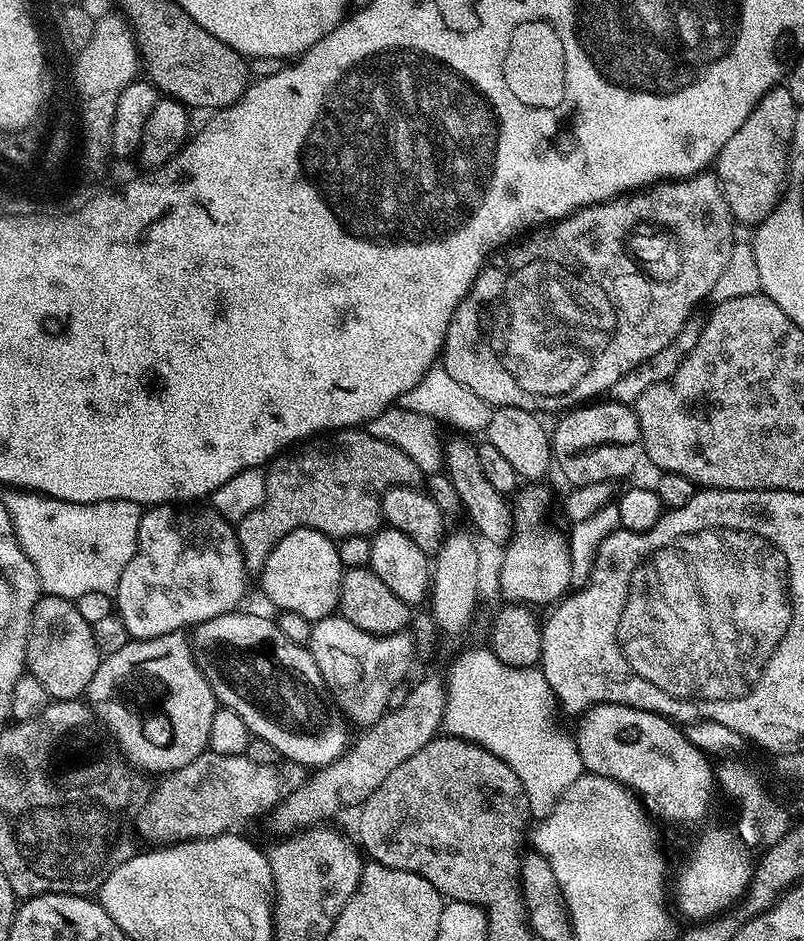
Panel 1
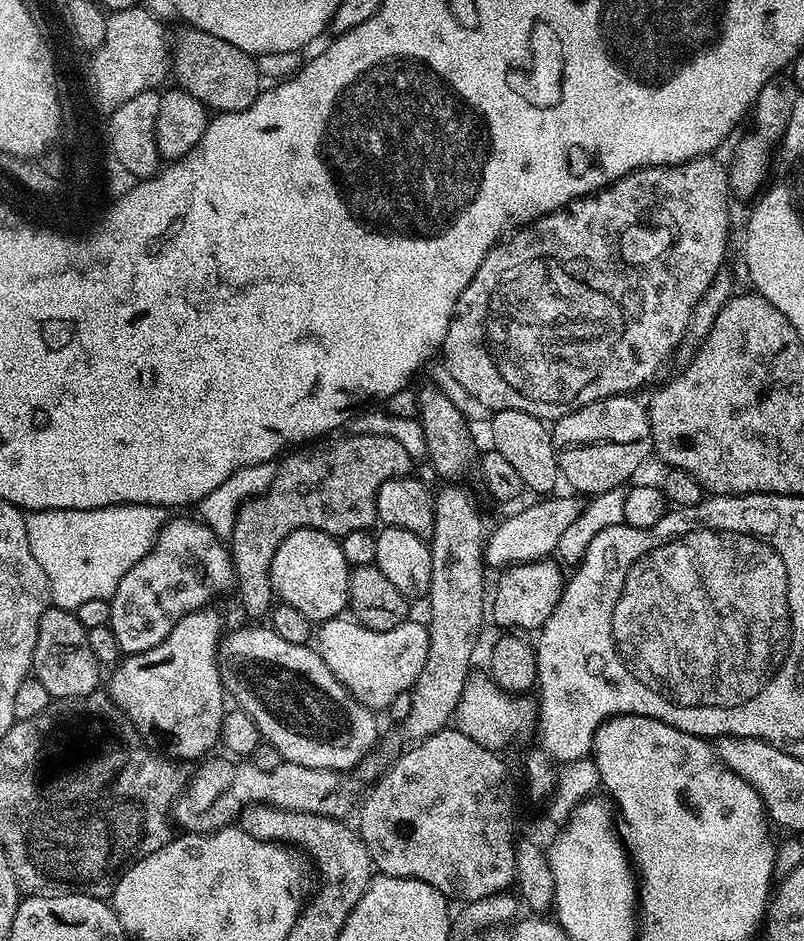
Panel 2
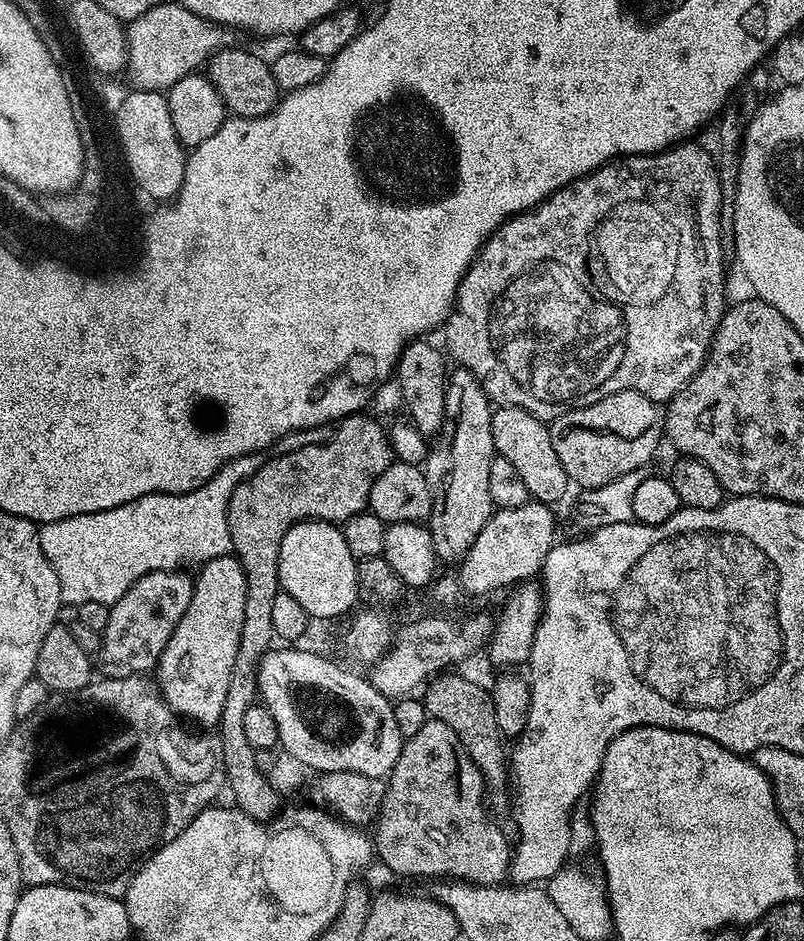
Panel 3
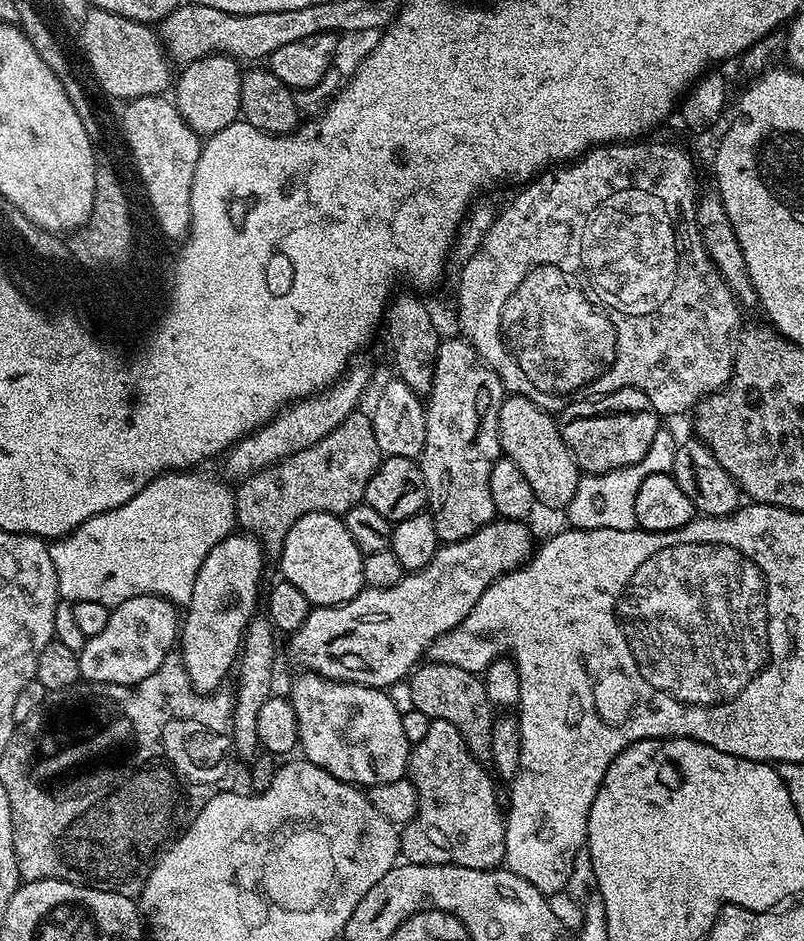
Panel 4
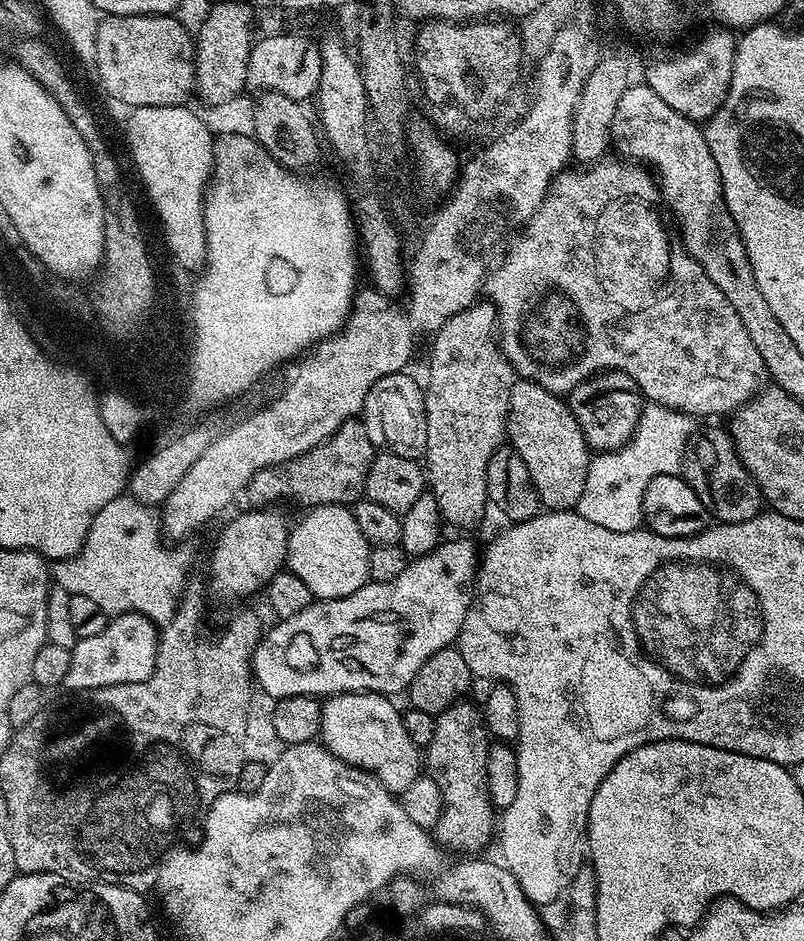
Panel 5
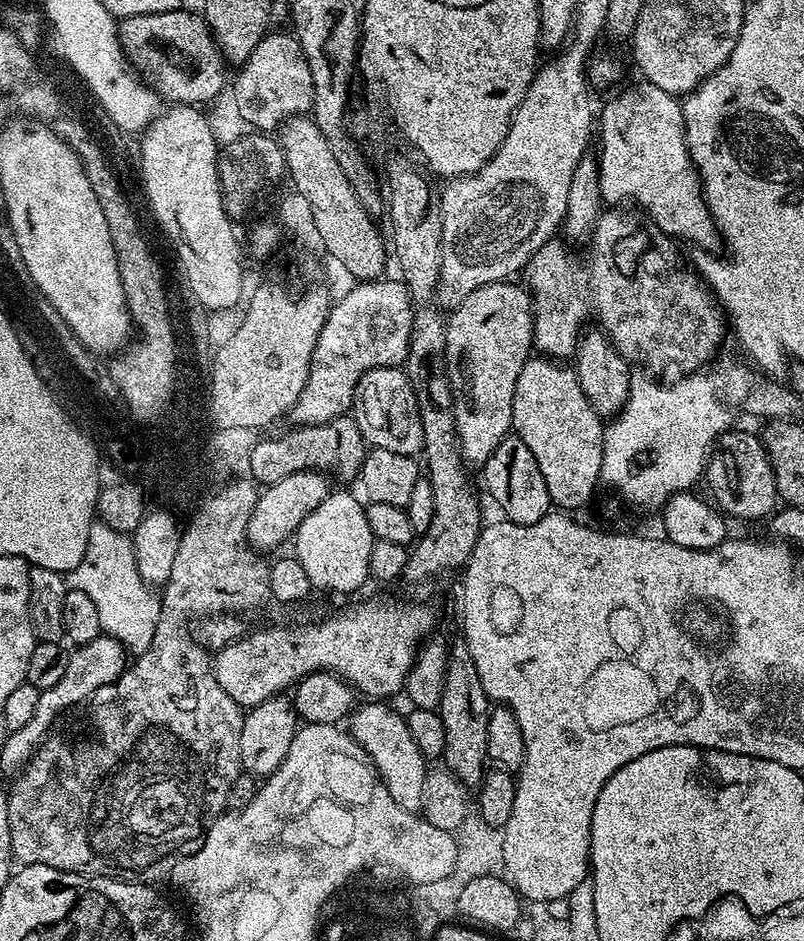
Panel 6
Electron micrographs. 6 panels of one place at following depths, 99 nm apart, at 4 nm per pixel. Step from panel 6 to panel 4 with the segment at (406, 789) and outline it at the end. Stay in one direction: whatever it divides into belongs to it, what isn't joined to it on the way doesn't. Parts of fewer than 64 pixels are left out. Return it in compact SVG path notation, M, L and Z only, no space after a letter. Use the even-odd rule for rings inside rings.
M310 671L300 674L292 684L290 699L300 727L298 748L303 759L331 779L357 786L405 779L410 745L402 730L401 709L388 695L378 688L325 680Z

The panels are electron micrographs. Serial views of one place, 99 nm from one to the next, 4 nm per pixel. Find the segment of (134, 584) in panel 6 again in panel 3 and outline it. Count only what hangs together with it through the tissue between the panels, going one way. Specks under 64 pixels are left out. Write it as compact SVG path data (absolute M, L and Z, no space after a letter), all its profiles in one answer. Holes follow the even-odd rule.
M251 452L234 458L222 465L205 484L198 486L193 492L155 492L134 502L114 506L110 510L78 514L62 518L58 522L39 525L42 554L46 554L46 562L50 562L50 566L54 566L54 574L58 574L61 601L65 605L72 604L71 606L79 606L82 602L102 602L111 606L130 590L130 586L134 586L134 582L138 582L138 578L146 574L176 570L195 560L203 562L229 555L232 552L228 525L230 494L234 494L234 490L238 490L238 486L246 482L250 474L258 474L265 459L264 452Z

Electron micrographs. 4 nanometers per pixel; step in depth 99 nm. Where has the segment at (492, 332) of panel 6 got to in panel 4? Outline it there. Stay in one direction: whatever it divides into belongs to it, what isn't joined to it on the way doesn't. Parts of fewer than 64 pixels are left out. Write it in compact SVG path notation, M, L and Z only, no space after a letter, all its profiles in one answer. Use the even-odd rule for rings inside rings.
M457 338L457 340L441 339L438 362L434 366L434 382L432 383L432 389L426 393L426 407L424 409L426 414L426 446L420 451L418 463L422 470L422 478L426 478L427 511L434 522L434 530L438 534L438 538L445 544L453 544L462 538L470 538L470 534L482 530L482 526L491 524L496 516L494 498L490 498L490 470L494 466L494 462L501 459L502 456L500 439L498 438L498 410L502 406L505 395L506 389L503 382L498 378L498 374L494 374L494 370L490 370L488 363L474 351L467 340L463 338Z

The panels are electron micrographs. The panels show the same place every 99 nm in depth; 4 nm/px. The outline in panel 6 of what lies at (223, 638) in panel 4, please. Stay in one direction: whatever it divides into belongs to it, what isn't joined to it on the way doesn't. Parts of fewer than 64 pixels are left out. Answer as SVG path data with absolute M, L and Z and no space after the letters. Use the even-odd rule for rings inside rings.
M315 470L310 472L299 472L298 474L286 474L278 482L267 485L257 495L256 505L250 514L248 523L248 542L255 551L268 554L271 548L284 544L293 539L302 526L302 522L327 498L330 491L328 485L329 477L325 473Z

